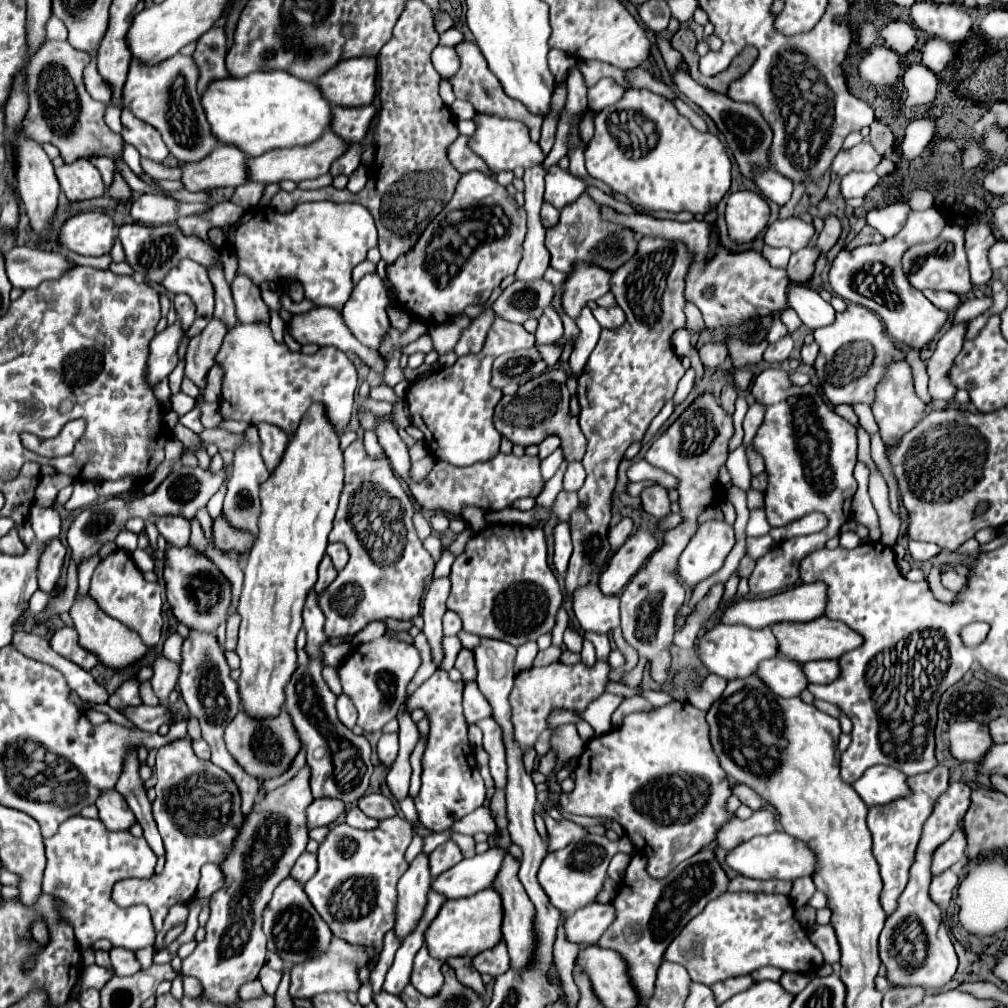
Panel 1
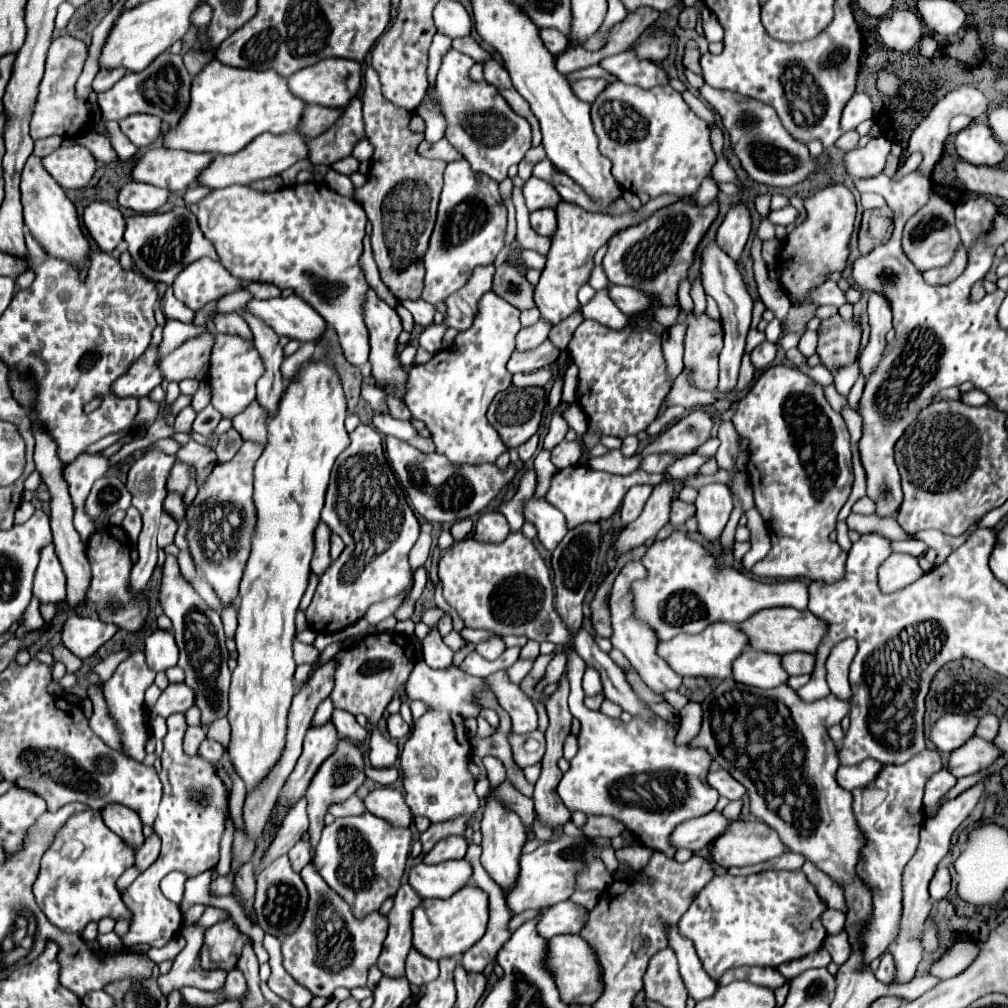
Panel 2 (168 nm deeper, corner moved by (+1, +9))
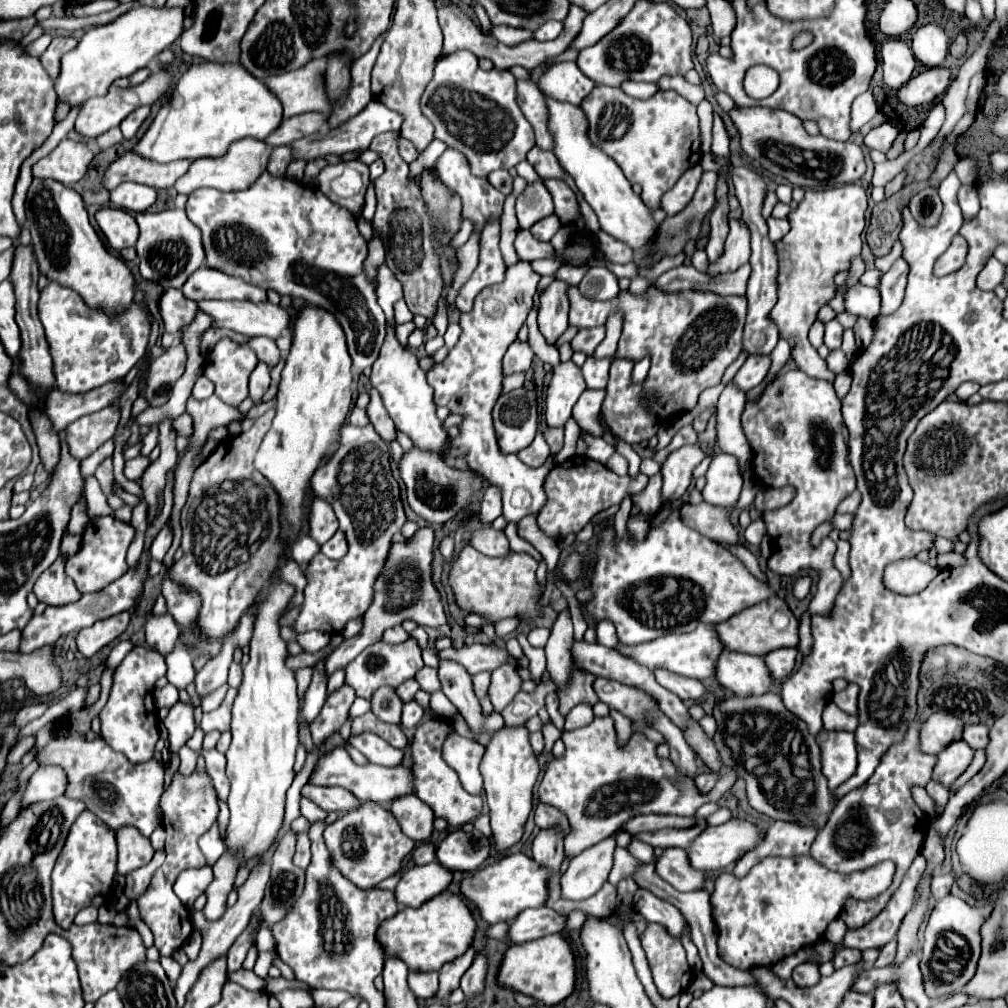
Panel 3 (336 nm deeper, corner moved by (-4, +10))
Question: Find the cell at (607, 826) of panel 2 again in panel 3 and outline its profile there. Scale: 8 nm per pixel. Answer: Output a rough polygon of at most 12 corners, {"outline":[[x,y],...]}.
{"outline":[[636,816],[622,826],[630,836],[662,830],[688,828],[698,818]]}

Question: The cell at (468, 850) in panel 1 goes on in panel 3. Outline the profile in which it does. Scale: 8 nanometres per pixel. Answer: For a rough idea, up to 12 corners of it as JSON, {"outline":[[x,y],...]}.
{"outline":[[478,952],[464,972],[460,988],[466,996],[484,990],[488,956]]}

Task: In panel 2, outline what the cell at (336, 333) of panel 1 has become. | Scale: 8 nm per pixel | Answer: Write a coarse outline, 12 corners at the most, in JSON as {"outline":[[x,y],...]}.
{"outline":[[297,295],[251,299],[251,313],[279,337],[313,341],[325,321]]}

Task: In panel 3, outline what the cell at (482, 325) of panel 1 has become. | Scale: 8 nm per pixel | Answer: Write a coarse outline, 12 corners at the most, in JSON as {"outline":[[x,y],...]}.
{"outline":[[488,222],[480,236],[478,268],[456,298],[460,312],[474,306],[482,288],[502,282],[506,264],[500,224]]}

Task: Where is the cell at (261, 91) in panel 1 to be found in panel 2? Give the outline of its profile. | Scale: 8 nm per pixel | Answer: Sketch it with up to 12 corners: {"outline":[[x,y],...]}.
{"outline":[[215,57],[163,147],[231,155],[305,103],[275,71]]}

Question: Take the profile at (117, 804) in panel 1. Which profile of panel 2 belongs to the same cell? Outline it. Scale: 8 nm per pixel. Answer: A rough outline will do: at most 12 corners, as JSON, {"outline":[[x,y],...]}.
{"outline":[[105,807],[105,825],[131,849],[145,843],[137,813]]}

